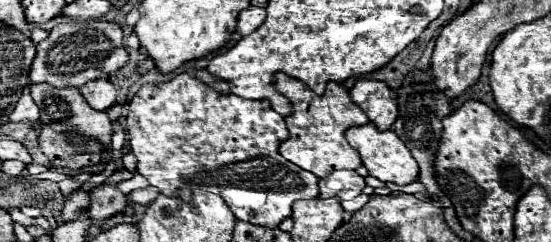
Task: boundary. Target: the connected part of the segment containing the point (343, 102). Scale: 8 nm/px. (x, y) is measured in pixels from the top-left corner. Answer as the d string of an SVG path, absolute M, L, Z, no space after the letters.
M274 73L274 89L288 97L292 105L290 117L284 117L290 131L290 137L280 145L280 155L284 159L290 159L304 171L312 171L316 177L326 177L336 169L360 167L360 155L346 143L344 131L352 125L368 123L368 117L350 101L350 93L342 83L330 81L324 95L316 95L302 81L288 77L286 73Z

